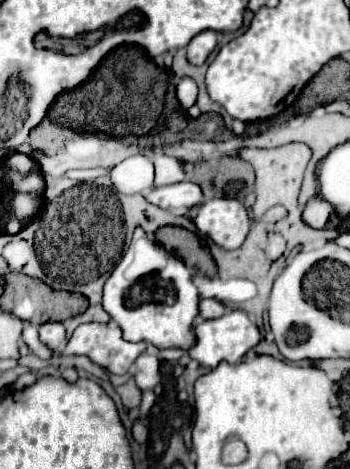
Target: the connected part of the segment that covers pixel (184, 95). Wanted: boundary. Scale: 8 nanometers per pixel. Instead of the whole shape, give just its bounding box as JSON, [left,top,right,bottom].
[177,77,197,109]

